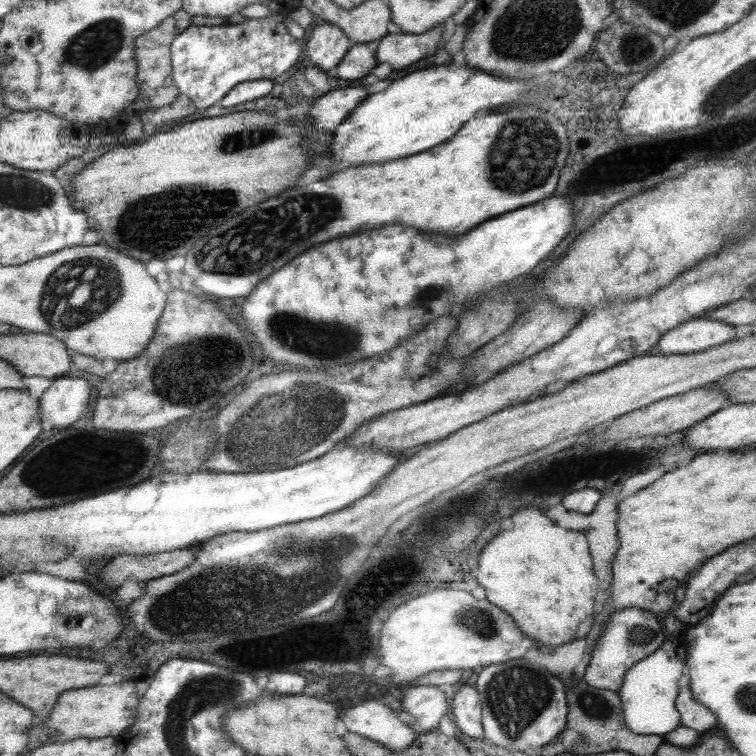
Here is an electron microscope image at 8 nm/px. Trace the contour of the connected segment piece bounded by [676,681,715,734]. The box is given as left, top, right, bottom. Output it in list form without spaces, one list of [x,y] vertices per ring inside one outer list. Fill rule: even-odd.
[[[687,681],[681,685],[680,694],[676,700],[676,709],[681,715],[681,726],[693,729],[697,734],[703,734],[705,730],[715,727],[715,715],[693,698]]]

